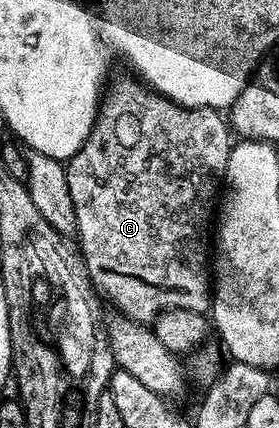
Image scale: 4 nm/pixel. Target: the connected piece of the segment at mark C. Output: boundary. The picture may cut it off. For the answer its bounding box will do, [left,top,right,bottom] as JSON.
[66,77,234,324]

